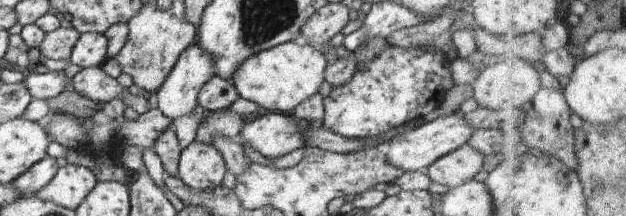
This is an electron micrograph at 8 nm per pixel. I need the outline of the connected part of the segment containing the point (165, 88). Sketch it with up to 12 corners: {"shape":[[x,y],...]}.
{"shape":[[198,43],[178,57],[156,93],[172,121],[190,114],[215,60]]}

